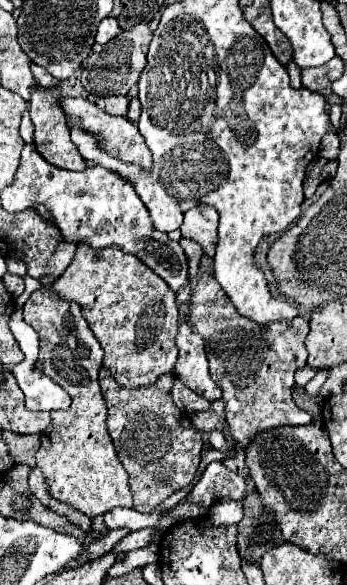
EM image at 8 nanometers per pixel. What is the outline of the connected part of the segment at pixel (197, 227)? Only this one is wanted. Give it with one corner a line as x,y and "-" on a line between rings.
197,205
191,211
187,211
185,221
181,225
183,237
195,239
207,257
215,255
215,243
217,243
217,225
219,225
219,213
209,205

